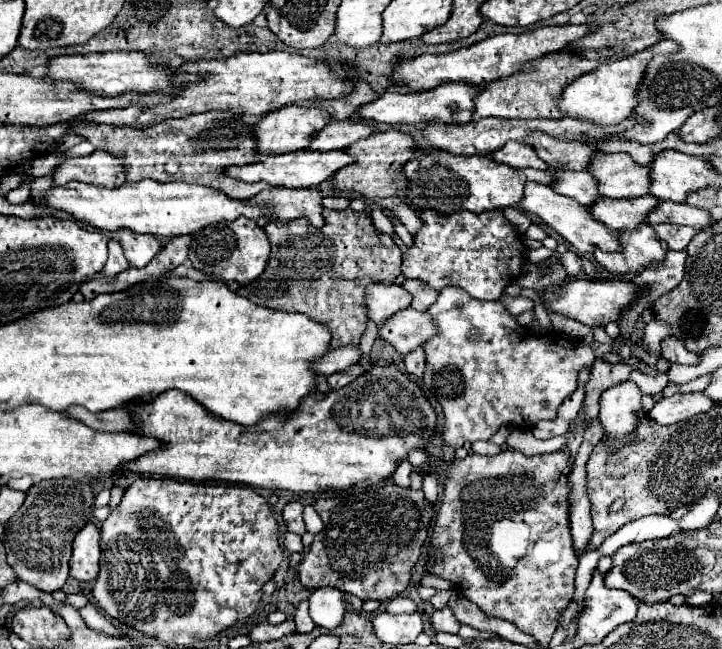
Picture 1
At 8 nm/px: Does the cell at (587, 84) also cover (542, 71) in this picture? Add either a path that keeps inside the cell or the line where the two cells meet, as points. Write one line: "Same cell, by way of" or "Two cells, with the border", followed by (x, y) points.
Two cells, with the border (558, 105), (559, 98), (561, 98), (563, 90), (569, 85), (569, 82), (575, 81), (578, 77), (586, 75), (586, 73), (595, 71), (603, 62)

